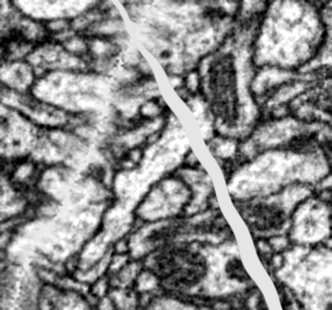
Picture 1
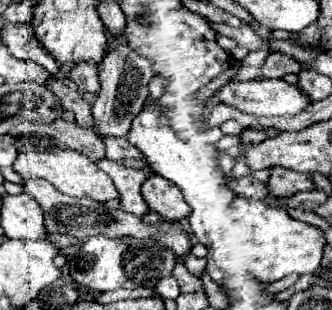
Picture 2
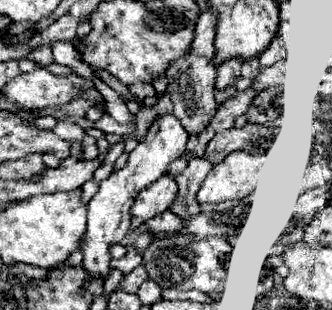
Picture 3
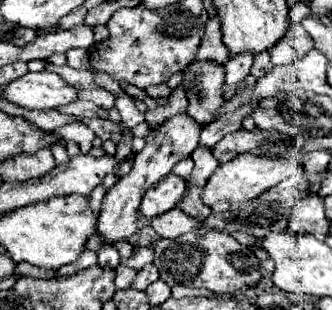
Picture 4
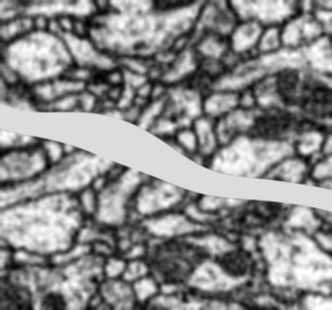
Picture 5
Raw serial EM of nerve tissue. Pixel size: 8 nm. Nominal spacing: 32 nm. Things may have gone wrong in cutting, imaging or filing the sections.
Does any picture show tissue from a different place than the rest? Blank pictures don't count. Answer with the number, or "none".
none

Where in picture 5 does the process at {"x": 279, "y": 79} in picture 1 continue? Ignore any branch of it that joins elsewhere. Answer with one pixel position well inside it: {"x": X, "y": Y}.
{"x": 248, "y": 35}

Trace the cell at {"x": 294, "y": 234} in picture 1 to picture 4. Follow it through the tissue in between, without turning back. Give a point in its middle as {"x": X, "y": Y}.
{"x": 309, "y": 218}

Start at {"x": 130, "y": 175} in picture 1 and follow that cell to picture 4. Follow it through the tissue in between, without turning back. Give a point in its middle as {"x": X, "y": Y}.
{"x": 177, "y": 138}

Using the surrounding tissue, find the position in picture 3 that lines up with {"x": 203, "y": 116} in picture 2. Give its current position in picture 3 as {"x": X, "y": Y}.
{"x": 116, "y": 105}

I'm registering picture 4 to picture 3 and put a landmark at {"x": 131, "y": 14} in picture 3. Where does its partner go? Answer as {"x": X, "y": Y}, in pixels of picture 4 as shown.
{"x": 153, "y": 20}

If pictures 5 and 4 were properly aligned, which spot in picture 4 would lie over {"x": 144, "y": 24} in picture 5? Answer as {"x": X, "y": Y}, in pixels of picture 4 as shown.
{"x": 143, "y": 51}

